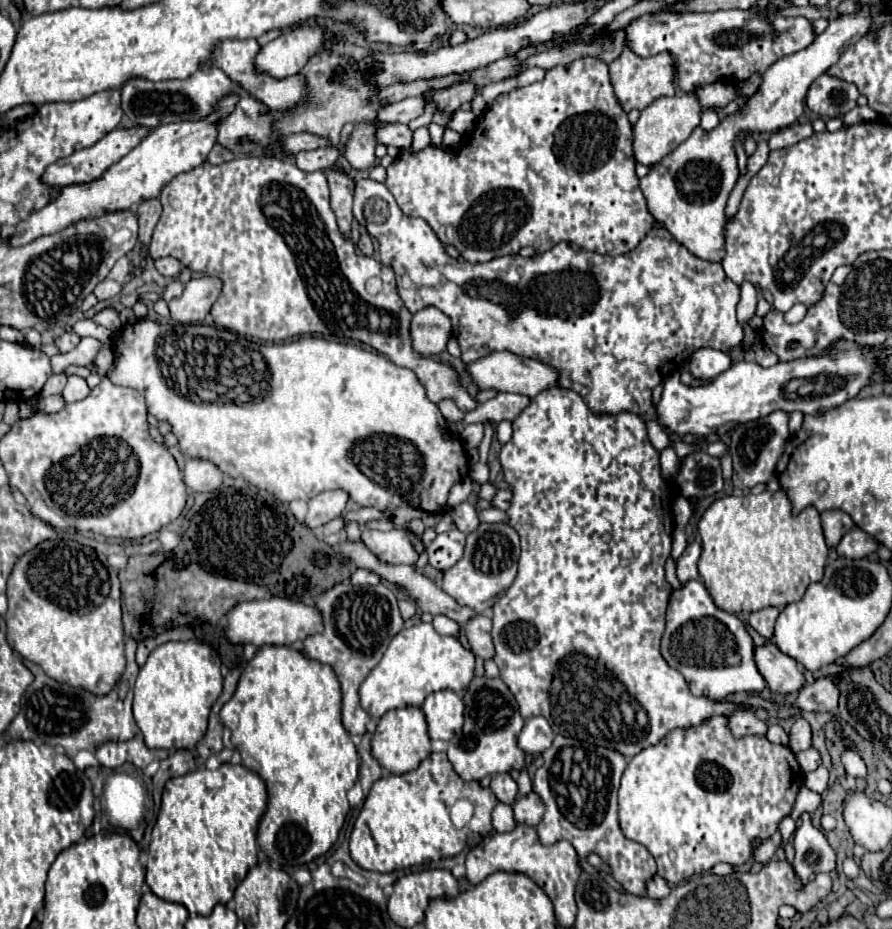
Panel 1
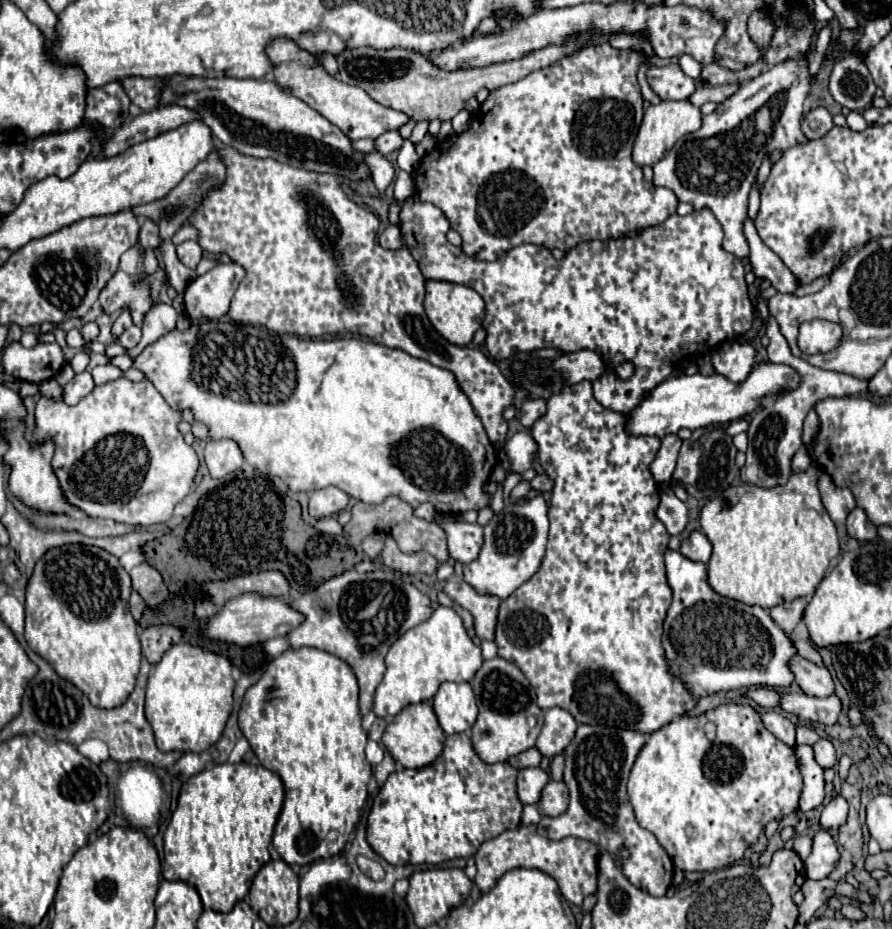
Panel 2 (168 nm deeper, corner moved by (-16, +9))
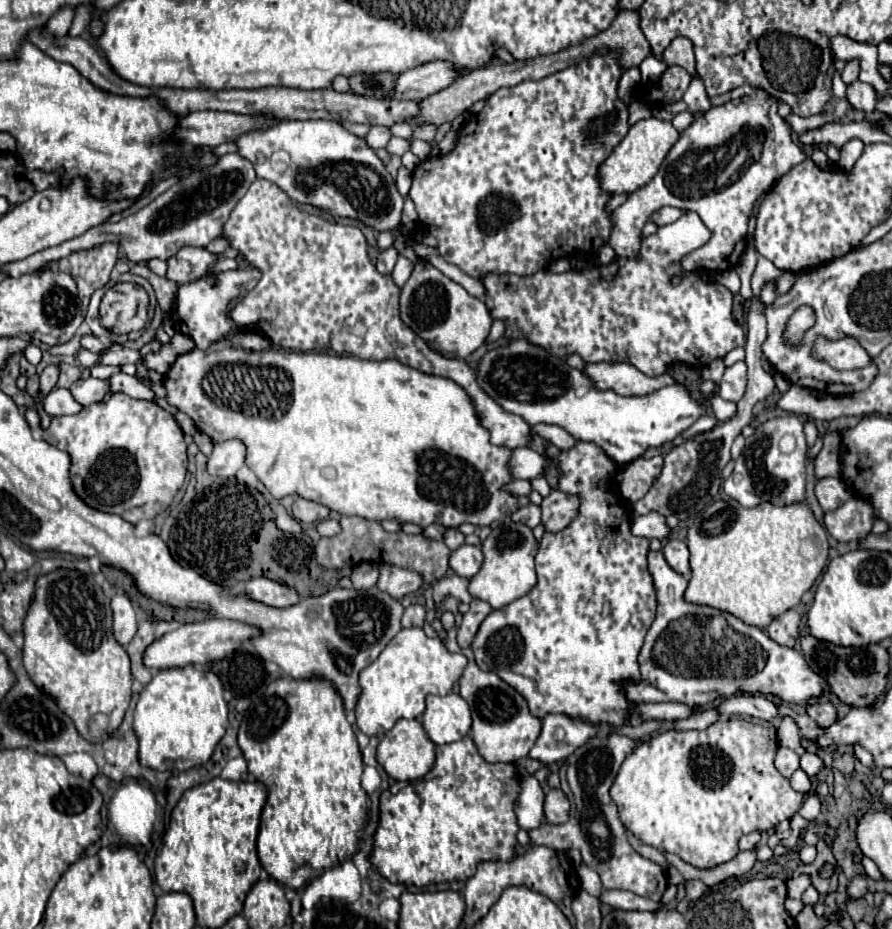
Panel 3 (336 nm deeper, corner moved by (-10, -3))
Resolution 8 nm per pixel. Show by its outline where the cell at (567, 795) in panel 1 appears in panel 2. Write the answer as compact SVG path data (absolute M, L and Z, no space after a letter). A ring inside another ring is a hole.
M580 724L576 736L564 750L564 784L570 790L570 806L564 814L556 818L542 816L536 830L540 836L546 836L550 840L576 836L594 842L600 848L600 852L608 852L614 860L622 864L622 874L636 888L646 888L650 896L664 896L672 884L672 860L664 852L656 836L638 826L632 804L626 794L628 774L644 744L646 734L638 730L618 730L608 726ZM620 848L626 848L630 854L626 858L620 858Z

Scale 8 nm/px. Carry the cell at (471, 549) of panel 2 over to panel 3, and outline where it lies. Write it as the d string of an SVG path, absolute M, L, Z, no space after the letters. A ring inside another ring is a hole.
M462 544L458 550L450 554L450 568L464 578L472 578L482 566L482 550L480 546Z

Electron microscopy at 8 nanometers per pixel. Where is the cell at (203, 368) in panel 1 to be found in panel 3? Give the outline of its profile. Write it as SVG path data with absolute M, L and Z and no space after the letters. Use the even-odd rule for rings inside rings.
M224 338L224 340L210 344L208 350L194 348L192 352L178 356L176 362L172 364L168 376L164 376L164 386L168 390L166 402L170 406L186 412L194 420L196 428L200 432L208 434L214 444L232 440L232 438L242 440L242 444L246 446L246 466L258 476L258 480L278 500L284 496L296 494L306 500L324 504L334 512L340 512L346 516L362 516L362 518L378 520L378 522L388 520L388 518L398 518L402 522L430 526L442 518L442 526L446 526L446 528L458 528L464 522L470 522L474 526L490 526L502 514L512 514L518 508L516 496L510 496L500 490L506 482L512 482L512 476L508 470L510 450L490 444L490 434L478 422L472 400L466 394L466 390L448 378L418 372L410 366L400 364L398 360L366 362L366 360L360 360L354 356L330 356L330 354L318 354L318 352L292 352L292 350L278 350L278 348L250 352L244 348L234 348L234 344L230 344L230 340Z

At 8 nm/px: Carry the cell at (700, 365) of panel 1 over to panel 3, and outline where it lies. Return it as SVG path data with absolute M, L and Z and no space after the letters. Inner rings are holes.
M736 362L734 366L728 366L718 386L720 386L720 398L738 402L744 396L746 388L746 364Z

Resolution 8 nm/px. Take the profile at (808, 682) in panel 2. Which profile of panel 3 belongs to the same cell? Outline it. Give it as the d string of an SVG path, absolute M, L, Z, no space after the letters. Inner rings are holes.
M812 698L808 704L806 704L806 712L810 718L814 718L820 726L828 726L834 718L836 718L836 708L826 702L826 700L818 700L818 698Z

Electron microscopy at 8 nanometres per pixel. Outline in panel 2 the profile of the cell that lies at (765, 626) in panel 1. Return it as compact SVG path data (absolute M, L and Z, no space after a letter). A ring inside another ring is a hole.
M796 598L792 602L784 602L784 604L778 604L776 608L770 610L774 622L784 630L784 632L792 632L800 622L802 622L802 616L804 616L804 608L806 608L808 600L806 598Z

